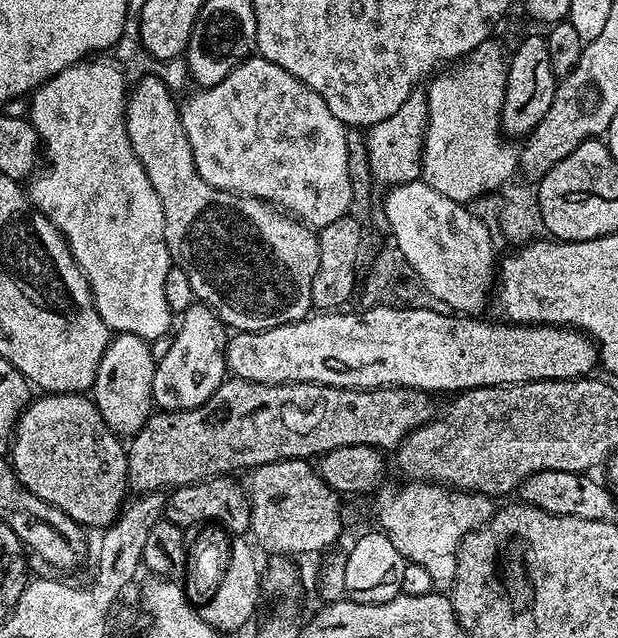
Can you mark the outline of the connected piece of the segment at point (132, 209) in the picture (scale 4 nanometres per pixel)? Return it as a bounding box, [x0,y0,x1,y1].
[29,61,173,341]

